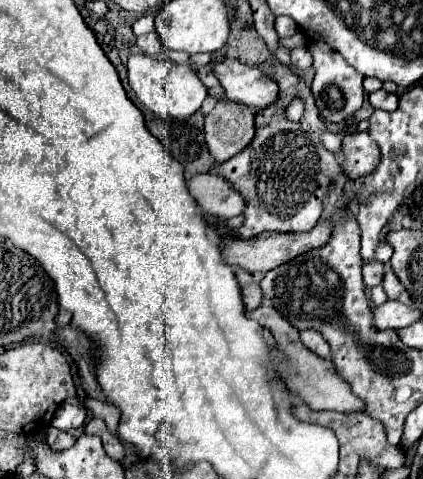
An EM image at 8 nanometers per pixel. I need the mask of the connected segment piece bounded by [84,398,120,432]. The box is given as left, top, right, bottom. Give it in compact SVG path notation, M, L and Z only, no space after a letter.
M86 398L86 400L84 400L84 406L88 406L96 418L102 418L102 420L106 422L106 426L108 426L112 432L116 432L116 426L118 426L118 420L120 420L118 408L110 406L110 404L104 404L104 402L100 402L100 400L94 400L94 398Z

